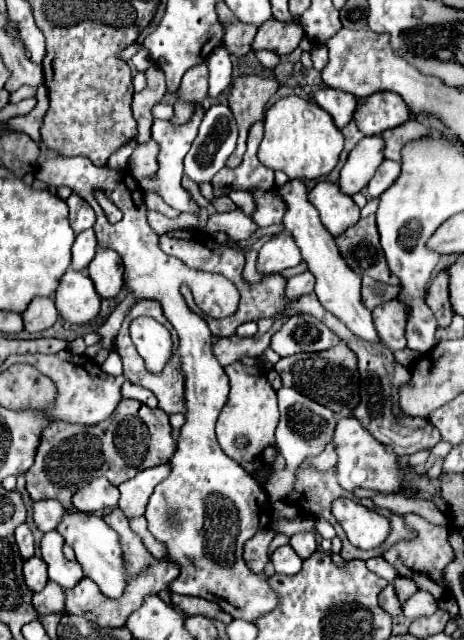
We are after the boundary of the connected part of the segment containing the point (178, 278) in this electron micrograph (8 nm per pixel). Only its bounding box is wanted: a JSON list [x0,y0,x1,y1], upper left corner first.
[34,155,278,621]

